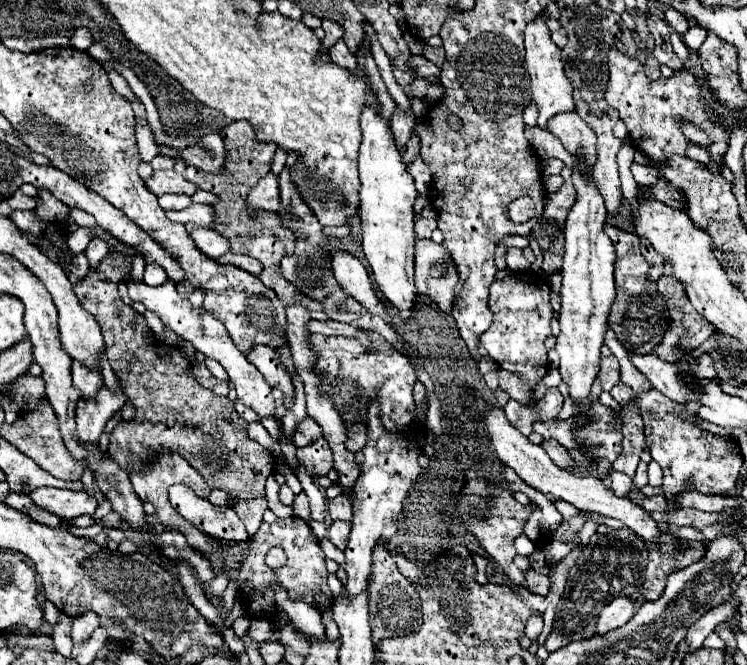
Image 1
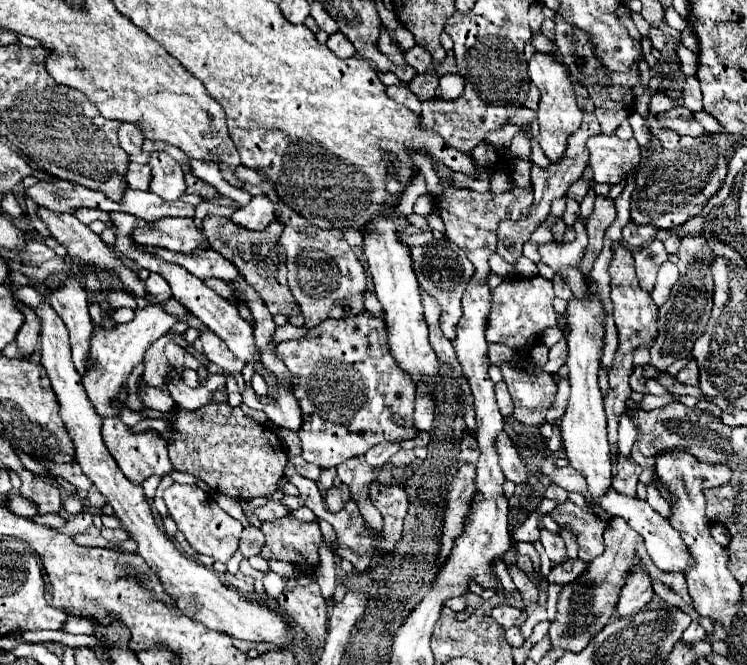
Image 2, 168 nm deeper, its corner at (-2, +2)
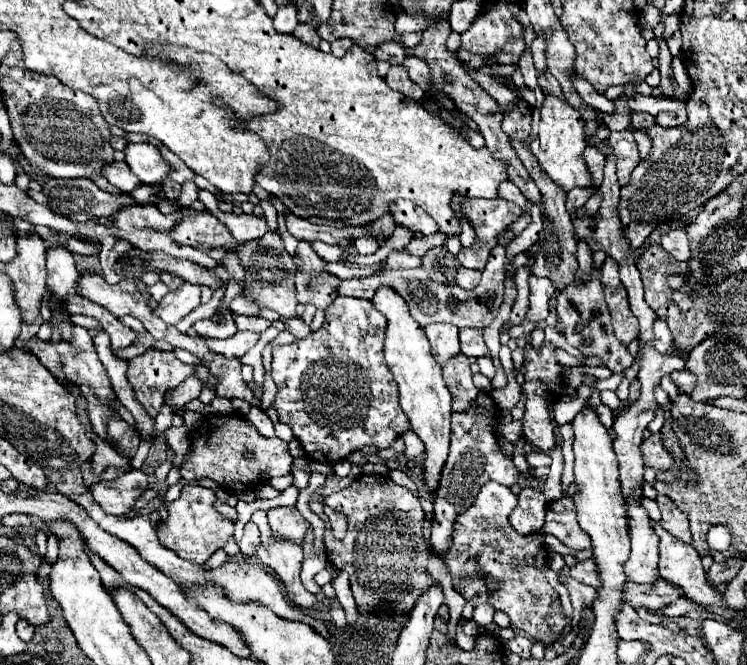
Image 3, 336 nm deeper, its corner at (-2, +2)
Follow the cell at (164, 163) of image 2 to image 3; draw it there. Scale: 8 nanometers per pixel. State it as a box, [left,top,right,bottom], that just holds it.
[124,142,170,184]

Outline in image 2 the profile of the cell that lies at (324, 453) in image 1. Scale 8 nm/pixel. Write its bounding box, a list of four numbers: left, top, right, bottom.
[278,312,416,468]

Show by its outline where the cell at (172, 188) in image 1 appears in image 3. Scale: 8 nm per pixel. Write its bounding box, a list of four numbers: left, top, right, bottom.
[102,162,140,190]

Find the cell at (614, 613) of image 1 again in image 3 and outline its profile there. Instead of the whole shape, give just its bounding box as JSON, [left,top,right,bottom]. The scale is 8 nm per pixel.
[624,494,658,584]

